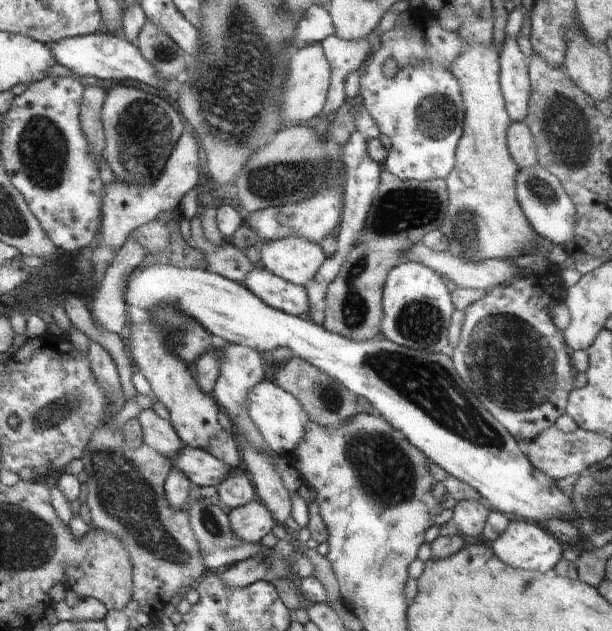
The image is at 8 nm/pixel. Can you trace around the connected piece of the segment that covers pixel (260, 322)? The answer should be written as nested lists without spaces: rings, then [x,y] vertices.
[[[159,263],[139,267],[126,280],[124,301],[129,307],[137,306],[146,311],[161,307],[173,309],[195,319],[206,331],[218,337],[220,342],[243,345],[260,354],[281,346],[290,348],[293,356],[302,358],[322,370],[326,376],[333,377],[355,396],[363,396],[373,404],[375,413],[385,417],[394,429],[399,429],[421,454],[443,468],[448,475],[472,486],[483,498],[489,500],[493,510],[508,516],[522,516],[526,521],[537,524],[551,517],[567,518],[576,523],[577,510],[572,497],[567,496],[548,474],[532,465],[523,446],[479,402],[455,370],[452,357],[445,353],[426,353],[410,349],[384,337],[370,341],[353,341],[333,334],[313,321],[302,320],[271,308],[243,283],[229,280],[201,267]]]

